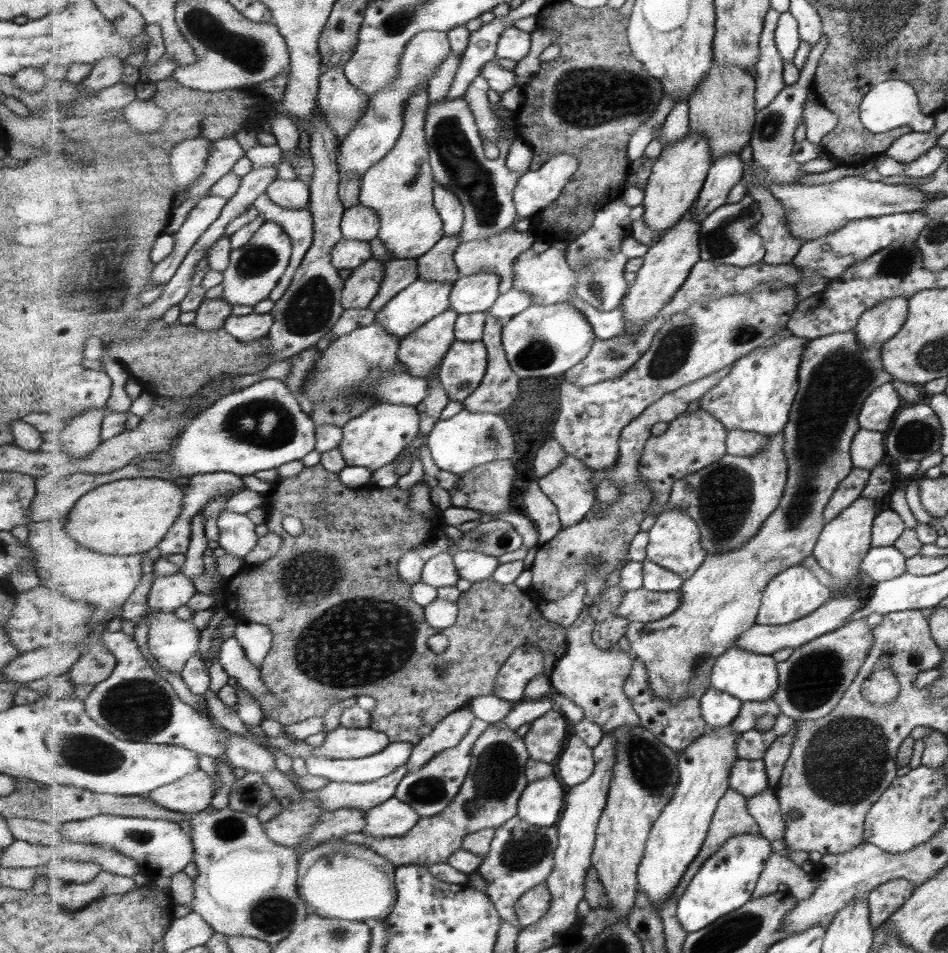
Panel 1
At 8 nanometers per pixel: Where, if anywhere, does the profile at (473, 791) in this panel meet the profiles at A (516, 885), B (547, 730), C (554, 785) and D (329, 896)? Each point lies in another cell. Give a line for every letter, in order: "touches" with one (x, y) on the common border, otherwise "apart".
A: touches (506, 821)
B: touches (526, 746)
C: touches (521, 797)
D: touches (370, 849)

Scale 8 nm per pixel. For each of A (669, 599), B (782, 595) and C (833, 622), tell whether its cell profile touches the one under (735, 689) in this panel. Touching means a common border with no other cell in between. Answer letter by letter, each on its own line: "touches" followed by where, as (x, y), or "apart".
A: apart
B: apart
C: touches (752, 651)

